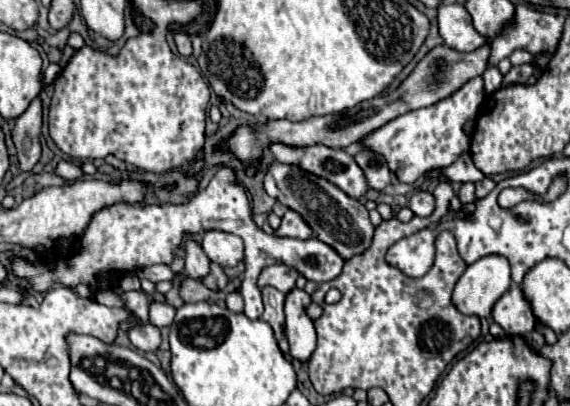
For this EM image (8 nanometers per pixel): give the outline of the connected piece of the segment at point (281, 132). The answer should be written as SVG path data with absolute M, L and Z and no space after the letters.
M437 45L433 47L413 69L413 73L391 93L385 95L377 95L369 101L363 101L351 109L345 109L341 113L335 115L323 115L323 117L311 117L305 119L301 123L293 123L293 121L267 121L263 131L251 131L249 127L239 127L233 137L227 141L227 149L235 153L235 157L239 157L241 161L249 163L249 175L255 173L255 163L261 157L263 149L271 143L271 141L283 141L287 145L317 145L323 143L327 147L349 147L351 143L357 143L363 135L383 127L385 123L389 123L391 119L407 113L407 111L415 111L421 107L429 107L433 103L439 103L441 99L447 99L449 95L453 95L453 91L457 91L457 87L463 87L465 83L469 83L469 79L481 77L485 73L489 65L489 47L479 47L477 53L461 53L455 51L447 45Z

